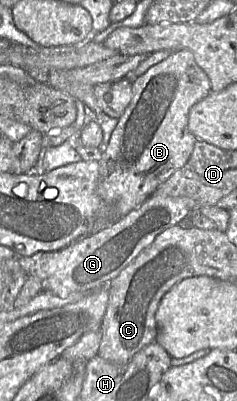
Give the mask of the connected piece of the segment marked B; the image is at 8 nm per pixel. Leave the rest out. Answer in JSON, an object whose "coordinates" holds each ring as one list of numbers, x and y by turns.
{"coordinates":[[180,49,171,53,170,56,151,66,142,75,133,77,132,98,122,116,119,118,118,123,110,136,107,146,103,149,102,158,99,161,97,192,102,202,102,211,99,215,100,225,106,226,106,224,110,224,113,221,124,217,130,211,140,206,155,192,159,185,165,182,175,171,182,168,187,163,197,141,197,138,193,136,188,129,189,111,193,105,205,98,210,92,211,85,207,74,198,66,193,53,188,49]]}

